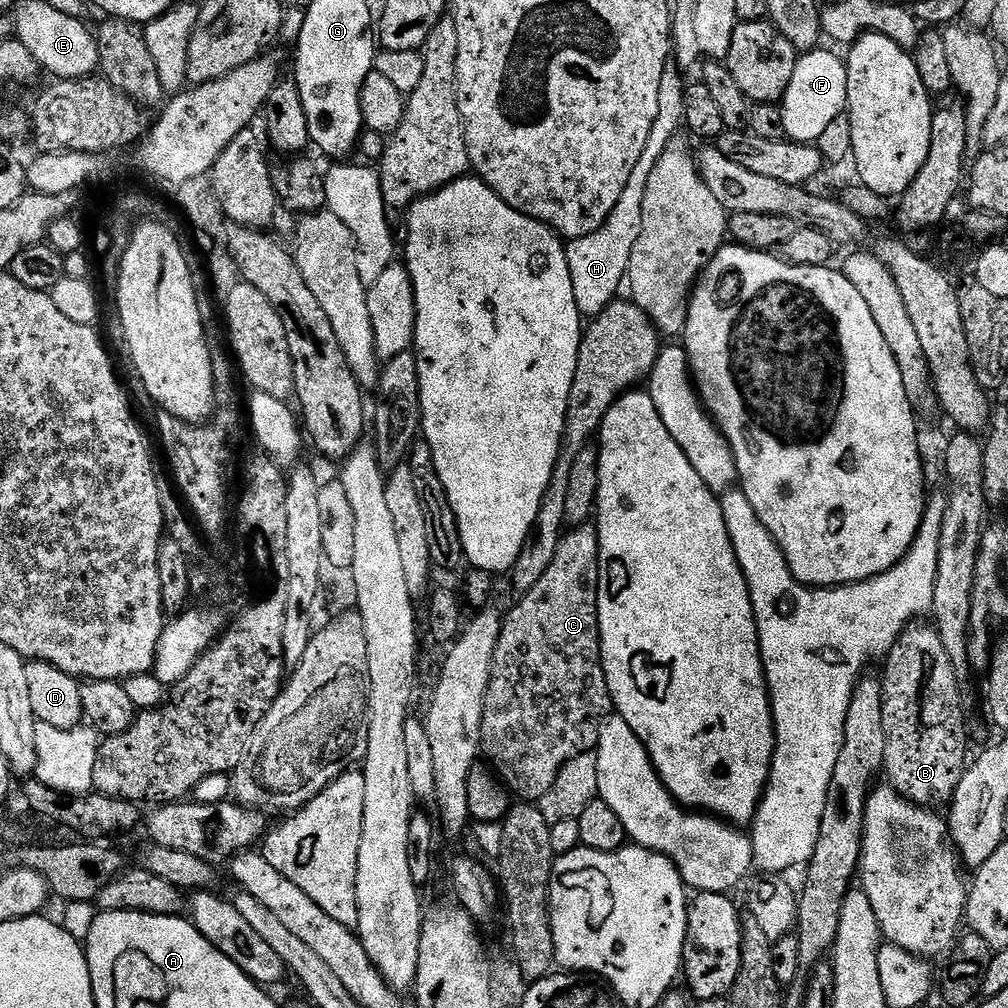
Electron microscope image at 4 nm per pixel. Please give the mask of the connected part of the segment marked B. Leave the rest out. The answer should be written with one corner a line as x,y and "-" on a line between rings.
928,622
909,624
883,661
882,730
886,730
887,783
911,804
932,808
951,801
970,755
958,674
938,630
924,623

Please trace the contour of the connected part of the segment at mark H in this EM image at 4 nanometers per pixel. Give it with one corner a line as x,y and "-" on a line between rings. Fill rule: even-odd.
675,55
668,56
662,72
661,85
658,88
658,116
650,130
649,141
642,150
634,171
623,191
622,198
602,227
590,235
567,243
567,261
570,263
571,281
574,285
574,298
583,317
595,318
617,297
617,290
627,277
630,254
641,236
642,201
645,197
646,184
658,159
662,156
670,138
679,133
685,116
685,87
683,71
677,64

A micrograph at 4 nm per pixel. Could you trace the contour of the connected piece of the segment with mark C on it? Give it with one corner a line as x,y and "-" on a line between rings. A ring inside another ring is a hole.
595,523
577,524
561,535
554,562
550,562
534,590
523,593
517,599
520,601
504,616
498,646
494,650
490,686
486,690
480,742
495,775
515,795
517,792
521,801
541,800
546,790
554,786
558,770
562,770
570,758
593,751
599,742
599,728
613,711
600,657
599,585
600,539

